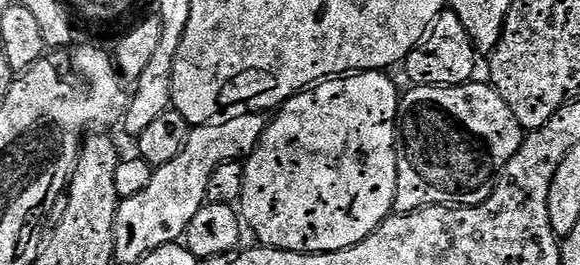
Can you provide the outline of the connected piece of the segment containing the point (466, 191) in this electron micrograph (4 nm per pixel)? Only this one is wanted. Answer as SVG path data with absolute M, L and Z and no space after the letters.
M478 84L453 85L447 89L420 85L411 88L411 93L401 94L396 122L396 133L400 138L398 190L394 196L394 209L399 214L415 213L417 209L427 209L429 205L465 207L487 201L498 174L512 155L520 151L524 130L516 115L512 115L508 103L504 103L493 85Z

